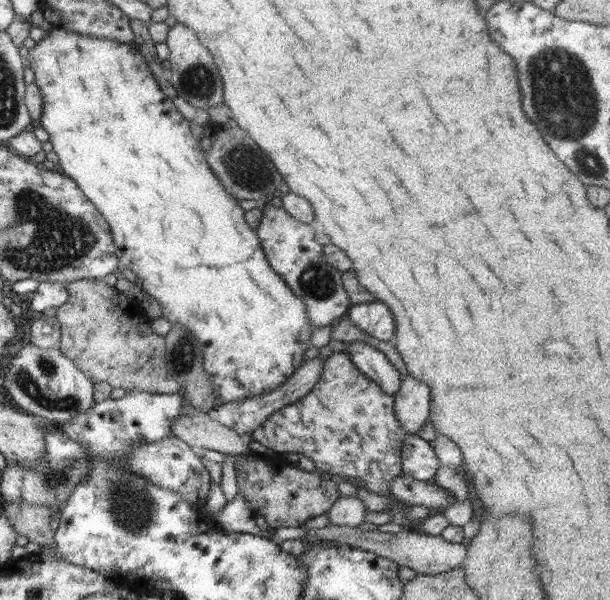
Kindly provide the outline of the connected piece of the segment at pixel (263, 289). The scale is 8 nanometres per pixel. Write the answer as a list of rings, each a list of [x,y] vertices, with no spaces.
[[[66,27],[44,33],[34,48],[29,50],[27,59],[34,71],[34,82],[40,89],[43,102],[42,114],[35,124],[42,126],[49,134],[49,141],[60,159],[57,169],[78,184],[80,191],[109,224],[120,270],[130,268],[137,276],[135,284],[146,296],[152,296],[154,300],[160,302],[164,314],[162,317],[172,324],[178,323],[188,329],[198,339],[203,350],[204,370],[209,374],[209,379],[222,403],[263,395],[266,391],[278,388],[294,374],[298,363],[302,364],[303,354],[309,349],[310,335],[314,327],[308,322],[304,302],[294,295],[280,275],[269,267],[256,230],[246,223],[245,211],[240,207],[239,200],[224,189],[223,184],[210,169],[210,165],[206,163],[205,152],[190,131],[190,121],[181,115],[173,100],[164,94],[146,59],[133,43],[122,44],[115,40],[81,35],[69,31]]]

